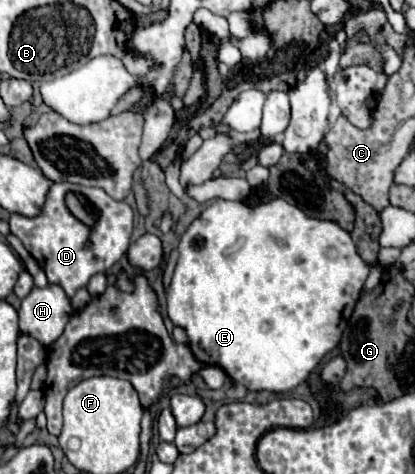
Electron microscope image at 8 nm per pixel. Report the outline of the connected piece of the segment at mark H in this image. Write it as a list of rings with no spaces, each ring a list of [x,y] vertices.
[[[48,284],[44,288],[32,288],[32,292],[22,300],[18,314],[20,332],[34,336],[44,346],[50,346],[50,342],[62,334],[74,310],[64,290]]]

